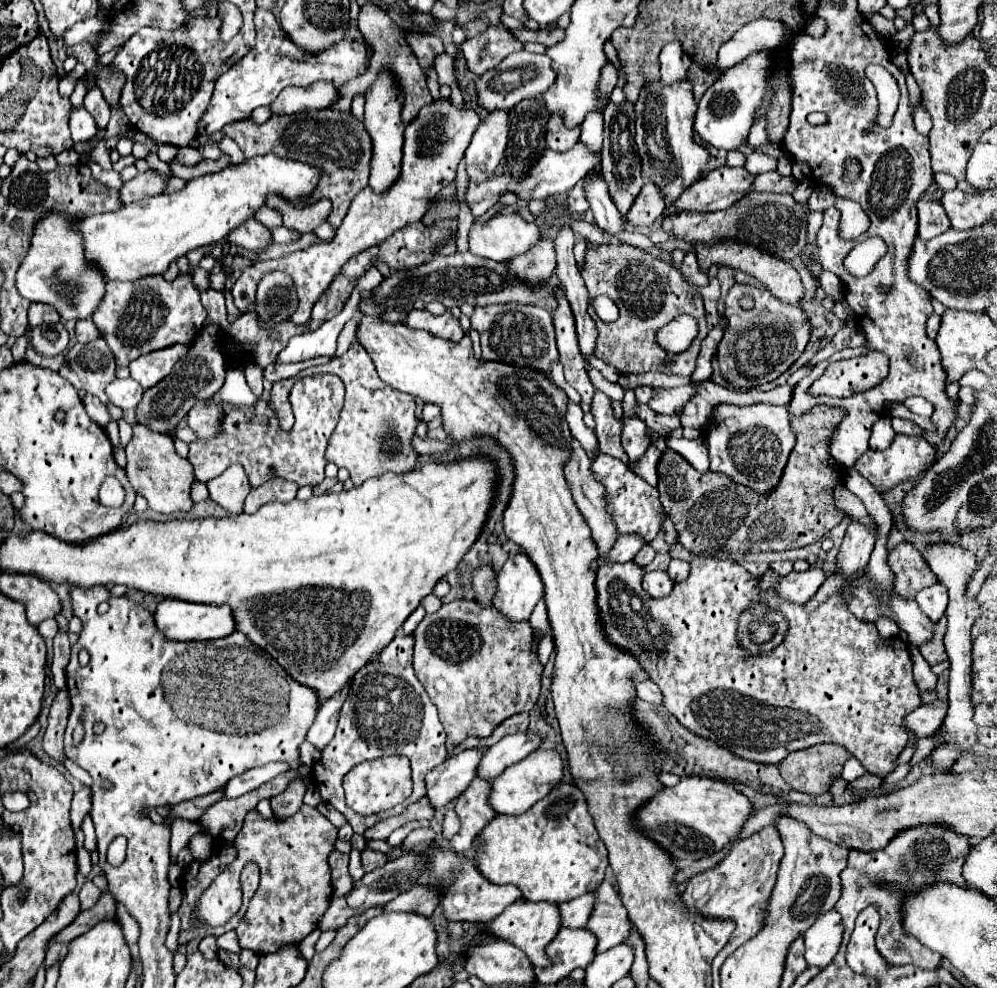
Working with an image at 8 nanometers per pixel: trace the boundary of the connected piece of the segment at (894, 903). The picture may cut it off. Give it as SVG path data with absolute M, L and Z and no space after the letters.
M922 825L910 831L902 831L888 843L888 847L880 851L850 851L848 867L842 871L842 895L834 907L844 919L844 941L850 939L854 919L858 917L858 913L868 905L876 905L880 913L880 927L876 933L876 947L880 955L888 959L888 963L892 965L916 965L922 969L936 969L942 957L930 951L928 947L920 945L914 937L904 935L900 895L910 887L916 889L934 881L950 881L960 887L968 887L962 877L962 863L968 855L968 849L968 837L958 835L942 825Z

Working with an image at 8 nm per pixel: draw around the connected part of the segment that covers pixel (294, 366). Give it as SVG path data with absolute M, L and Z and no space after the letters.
M324 355L324 357L316 357L316 359L308 359L308 361L300 361L300 363L270 363L268 367L264 367L264 379L268 379L270 383L276 383L284 377L294 377L298 375L302 369L306 367L314 367L314 365L322 365L322 363L328 363L330 357Z

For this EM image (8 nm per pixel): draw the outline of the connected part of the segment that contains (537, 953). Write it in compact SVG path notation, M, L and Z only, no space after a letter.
M518 899L510 907L506 907L496 919L482 923L482 925L478 923L478 929L490 939L502 939L502 941L514 943L528 955L528 959L536 967L548 967L550 961L548 961L544 949L554 939L554 935L560 931L560 915L558 915L558 907L554 903L528 903L524 899Z

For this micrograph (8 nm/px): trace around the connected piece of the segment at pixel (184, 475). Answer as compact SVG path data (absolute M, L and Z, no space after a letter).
M134 425L134 435L126 445L126 475L132 489L148 501L148 507L158 513L188 513L192 509L190 489L196 481L192 465L174 451L174 439L164 433L154 433L144 425Z

